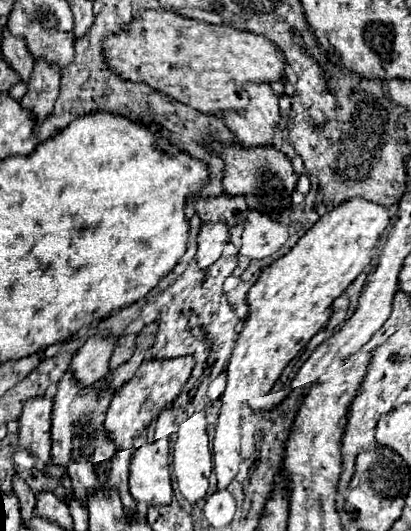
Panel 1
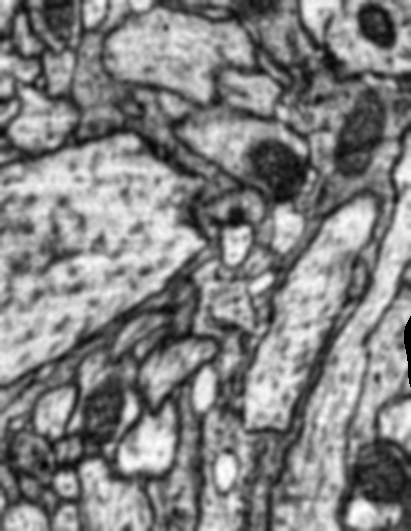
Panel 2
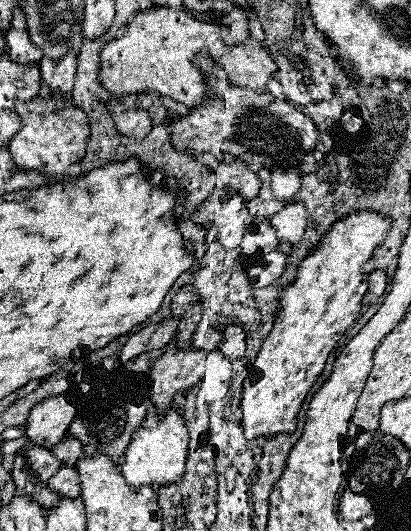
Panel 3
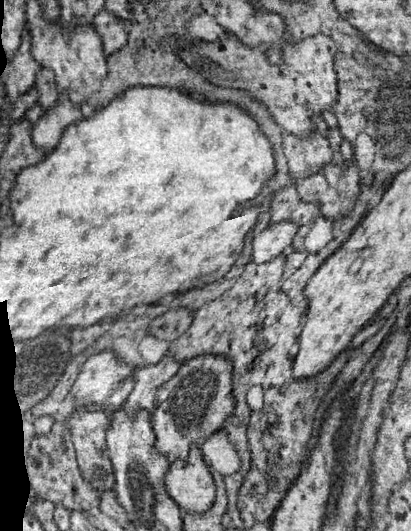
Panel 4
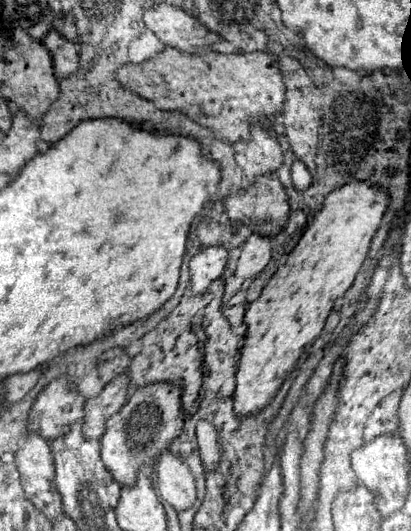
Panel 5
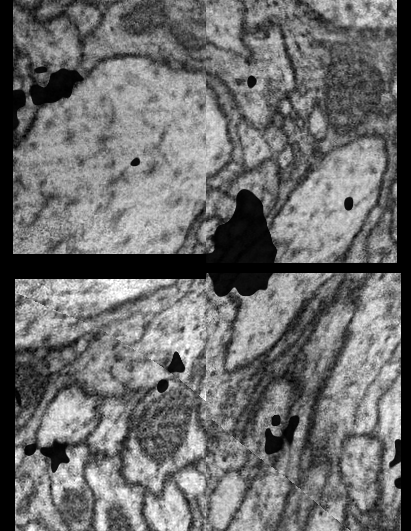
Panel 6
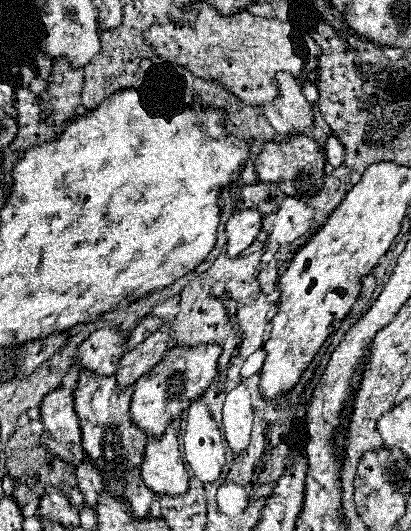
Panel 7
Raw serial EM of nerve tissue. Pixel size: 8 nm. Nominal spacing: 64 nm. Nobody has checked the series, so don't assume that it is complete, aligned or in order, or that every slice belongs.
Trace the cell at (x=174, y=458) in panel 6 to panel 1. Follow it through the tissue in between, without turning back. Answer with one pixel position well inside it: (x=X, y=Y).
(x=155, y=386)

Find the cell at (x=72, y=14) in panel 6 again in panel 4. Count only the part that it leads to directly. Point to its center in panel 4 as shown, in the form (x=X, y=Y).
(x=113, y=34)

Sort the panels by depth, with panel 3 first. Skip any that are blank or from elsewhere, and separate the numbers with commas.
3, 2, 1, 7, 5, 4, 6

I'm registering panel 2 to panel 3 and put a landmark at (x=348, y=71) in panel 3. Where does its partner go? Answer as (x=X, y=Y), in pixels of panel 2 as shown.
(x=332, y=78)

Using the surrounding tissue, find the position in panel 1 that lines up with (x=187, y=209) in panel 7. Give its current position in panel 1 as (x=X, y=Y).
(x=155, y=220)

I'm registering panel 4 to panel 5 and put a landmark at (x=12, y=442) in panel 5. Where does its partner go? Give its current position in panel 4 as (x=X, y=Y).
(x=67, y=401)

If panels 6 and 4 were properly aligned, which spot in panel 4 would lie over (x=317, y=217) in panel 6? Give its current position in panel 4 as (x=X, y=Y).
(x=394, y=227)

